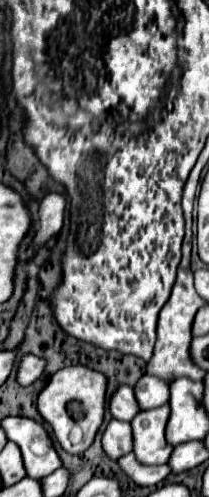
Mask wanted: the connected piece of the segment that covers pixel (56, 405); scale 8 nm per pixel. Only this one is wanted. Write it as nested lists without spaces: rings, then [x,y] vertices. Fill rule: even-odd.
[[[69,366],[59,370],[57,374],[51,376],[49,384],[39,394],[39,412],[49,424],[59,444],[63,446],[63,450],[67,450],[69,454],[81,454],[93,444],[103,424],[105,406],[107,406],[107,378],[105,374],[97,370],[89,370],[87,366]],[[75,426],[81,428],[83,432],[81,442],[71,442],[69,438]]]

